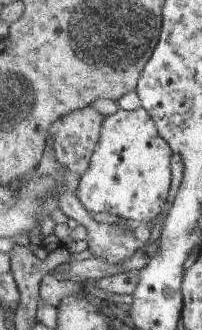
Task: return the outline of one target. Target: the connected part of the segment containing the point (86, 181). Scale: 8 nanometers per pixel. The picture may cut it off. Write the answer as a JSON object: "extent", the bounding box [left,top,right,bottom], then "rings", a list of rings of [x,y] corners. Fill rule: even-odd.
{"extent":[76,108,171,223],"rings":[[[144,108],[137,110],[120,109],[113,115],[108,115],[102,125],[102,134],[96,154],[91,158],[89,170],[80,179],[80,188],[77,188],[76,196],[91,214],[114,214],[124,217],[132,223],[146,223],[165,207],[169,198],[169,186],[171,186],[171,146],[163,138],[153,116]]]}

